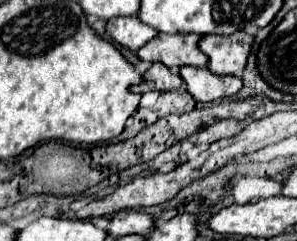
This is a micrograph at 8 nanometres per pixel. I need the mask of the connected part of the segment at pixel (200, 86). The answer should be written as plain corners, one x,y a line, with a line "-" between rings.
181,67
181,77
187,85
187,91
203,103
231,97
243,87
243,81
239,77
215,75
205,67

